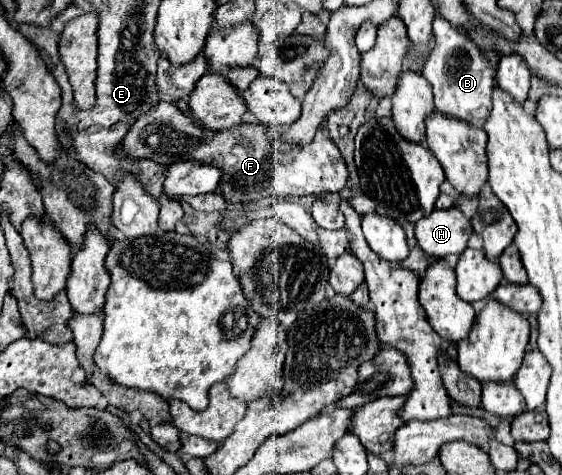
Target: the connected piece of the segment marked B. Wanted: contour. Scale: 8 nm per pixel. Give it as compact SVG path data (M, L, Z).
M435 17L433 33L435 33L435 47L425 63L423 75L433 85L435 107L475 127L483 127L491 113L493 65L489 65L489 59L469 37L453 31L453 27L447 21L443 21L443 17Z

